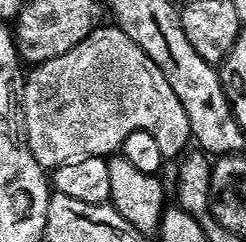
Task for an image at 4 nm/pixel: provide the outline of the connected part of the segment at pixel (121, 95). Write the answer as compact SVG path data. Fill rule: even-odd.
M108 25L94 31L82 45L66 52L66 56L58 56L35 67L31 71L33 74L29 78L27 75L23 83L22 130L34 160L38 160L46 172L58 171L68 163L83 158L107 159L123 147L130 132L139 130L150 132L150 136L158 140L166 160L179 159L189 149L188 142L190 146L193 141L190 116L186 116L182 100L174 96L170 80L162 76L162 68L158 68L158 64L154 64L154 60L150 60L150 56L146 56L146 52L134 44L134 40L130 40L130 36L126 36L115 25Z

